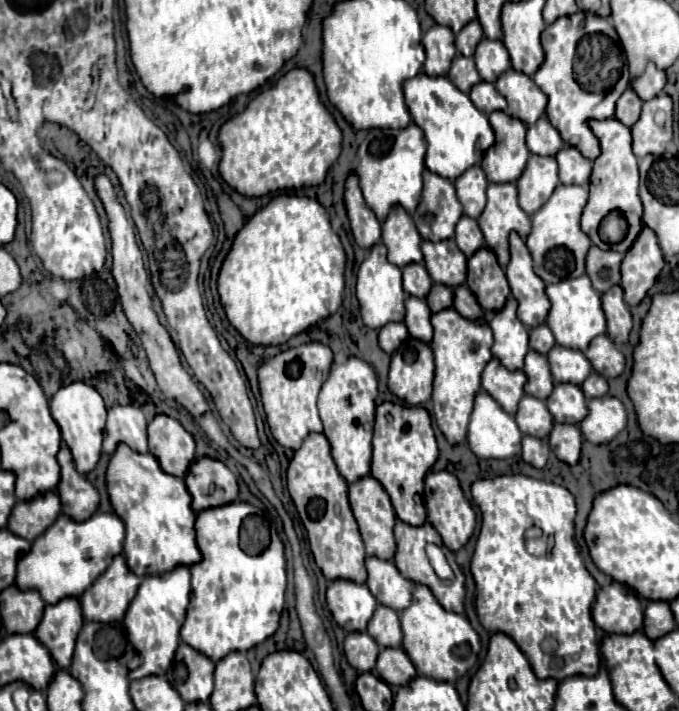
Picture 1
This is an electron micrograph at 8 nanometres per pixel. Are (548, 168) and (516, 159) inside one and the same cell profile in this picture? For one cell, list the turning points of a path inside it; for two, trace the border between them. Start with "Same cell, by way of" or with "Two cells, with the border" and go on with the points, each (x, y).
Two cells, with the border (515, 183), (520, 178), (520, 175), (522, 175), (522, 173), (524, 172), (524, 169), (526, 168), (528, 159), (530, 158), (531, 154)

